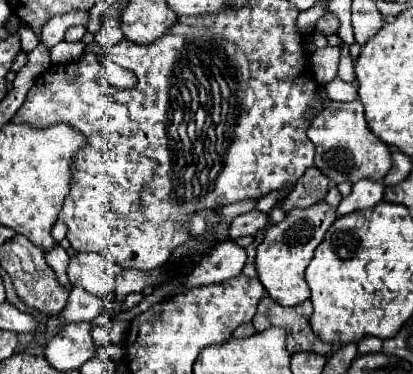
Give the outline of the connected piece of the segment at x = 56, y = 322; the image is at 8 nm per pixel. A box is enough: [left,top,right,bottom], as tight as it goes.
[45,287,105,342]

